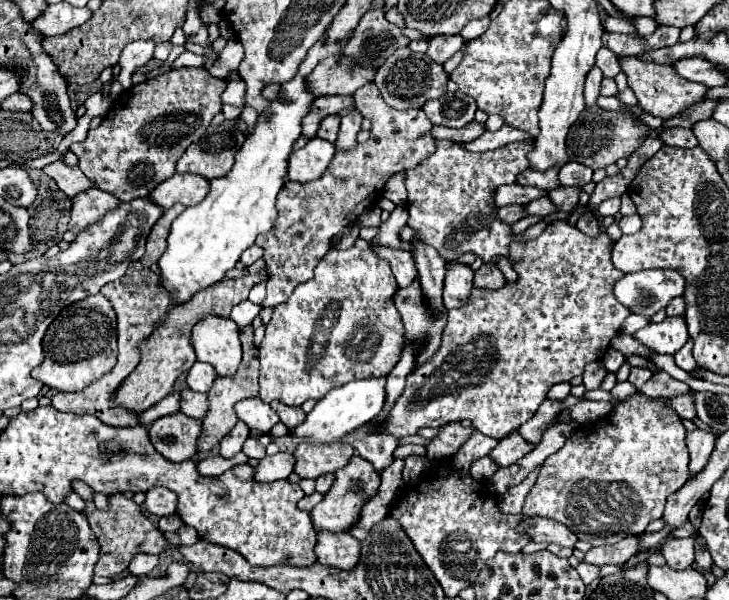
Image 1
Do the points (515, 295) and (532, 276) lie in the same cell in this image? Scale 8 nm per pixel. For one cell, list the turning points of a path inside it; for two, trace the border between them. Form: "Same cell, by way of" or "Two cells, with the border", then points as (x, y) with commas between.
Same cell, by way of (522, 285)

